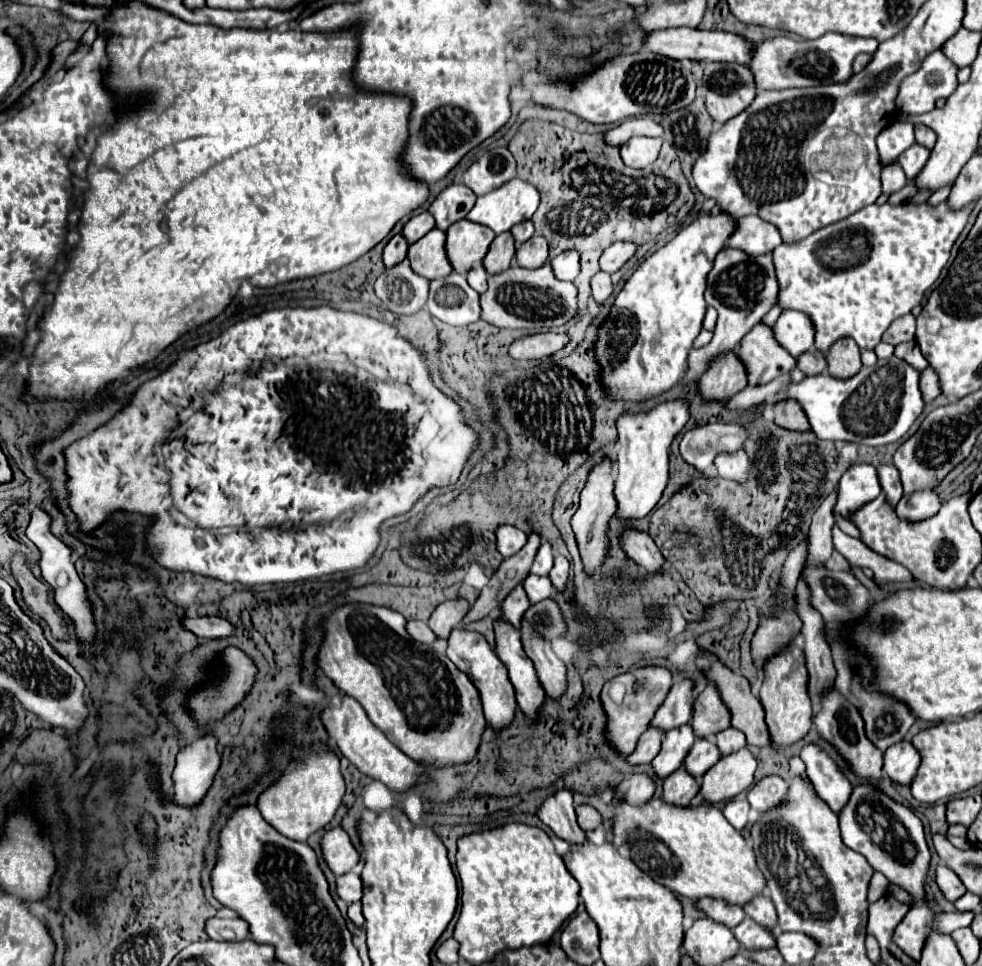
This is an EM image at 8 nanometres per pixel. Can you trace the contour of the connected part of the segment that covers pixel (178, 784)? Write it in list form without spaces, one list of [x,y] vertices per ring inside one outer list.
[[[207,735],[177,755],[173,771],[173,803],[181,809],[195,809],[205,799],[221,765],[217,741]]]

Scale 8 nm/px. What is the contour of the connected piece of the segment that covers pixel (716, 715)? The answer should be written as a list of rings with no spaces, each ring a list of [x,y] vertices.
[[[709,683],[693,703],[691,727],[695,731],[695,737],[699,739],[713,737],[715,733],[729,727],[729,719],[731,715],[719,697],[719,691],[715,689],[715,685]]]

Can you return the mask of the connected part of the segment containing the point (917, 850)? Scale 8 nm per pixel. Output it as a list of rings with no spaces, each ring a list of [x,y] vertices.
[[[861,783],[853,789],[849,805],[845,805],[843,813],[839,815],[839,823],[843,843],[849,849],[861,853],[875,871],[887,877],[889,883],[905,889],[913,905],[927,901],[927,873],[931,853],[925,843],[923,823],[919,821],[919,817],[915,817],[909,807],[891,801],[873,785]]]

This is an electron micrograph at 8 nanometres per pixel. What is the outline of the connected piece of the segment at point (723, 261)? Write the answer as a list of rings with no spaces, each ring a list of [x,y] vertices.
[[[727,247],[719,251],[715,265],[707,277],[707,293],[705,293],[705,301],[713,305],[719,313],[717,327],[707,347],[689,351],[689,371],[685,375],[685,381],[699,379],[703,375],[703,369],[707,369],[707,361],[711,357],[723,351],[733,351],[735,345],[753,329],[753,325],[759,323],[763,315],[775,305],[777,295],[779,295],[779,283],[775,277],[775,265],[771,253],[751,257],[741,249]]]

